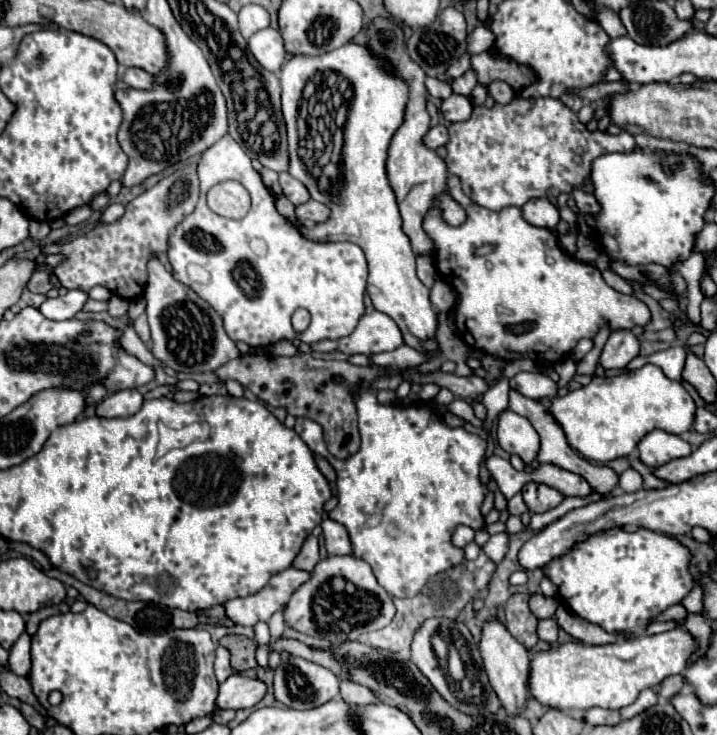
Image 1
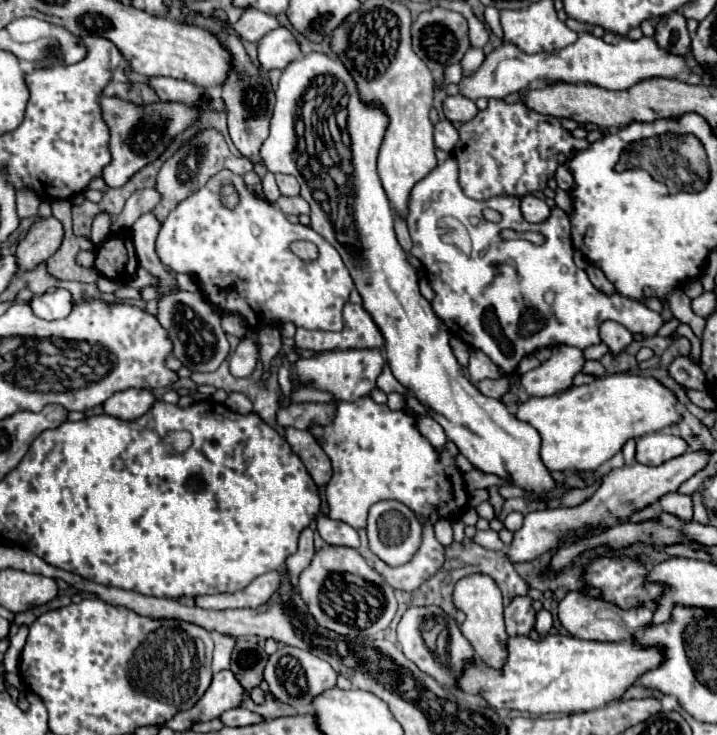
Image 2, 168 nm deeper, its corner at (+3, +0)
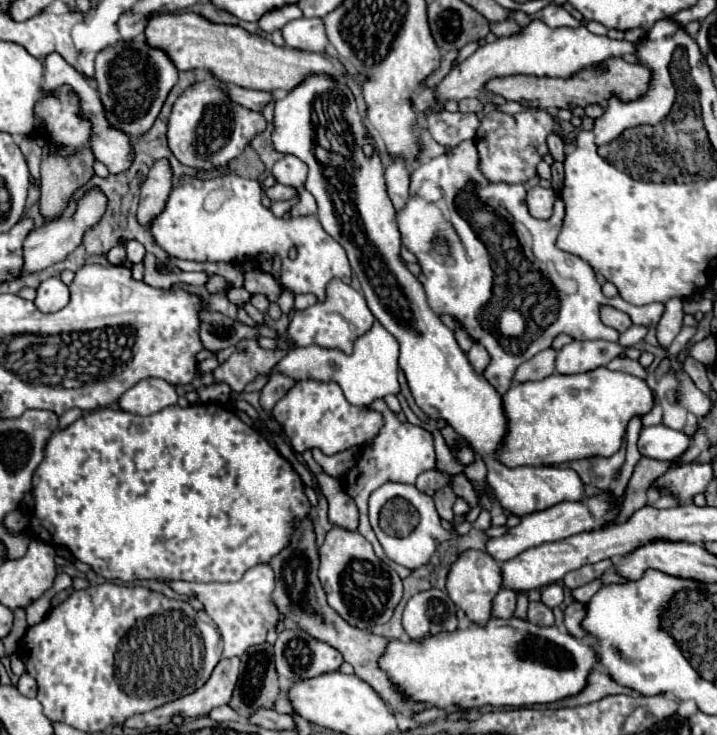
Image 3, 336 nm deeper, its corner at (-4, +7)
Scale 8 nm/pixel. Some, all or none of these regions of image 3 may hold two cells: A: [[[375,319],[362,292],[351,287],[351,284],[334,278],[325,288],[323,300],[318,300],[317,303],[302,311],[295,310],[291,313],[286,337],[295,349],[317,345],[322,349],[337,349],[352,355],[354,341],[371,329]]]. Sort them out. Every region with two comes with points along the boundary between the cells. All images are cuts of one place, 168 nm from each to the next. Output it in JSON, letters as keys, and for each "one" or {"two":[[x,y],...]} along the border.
{"A":"one"}

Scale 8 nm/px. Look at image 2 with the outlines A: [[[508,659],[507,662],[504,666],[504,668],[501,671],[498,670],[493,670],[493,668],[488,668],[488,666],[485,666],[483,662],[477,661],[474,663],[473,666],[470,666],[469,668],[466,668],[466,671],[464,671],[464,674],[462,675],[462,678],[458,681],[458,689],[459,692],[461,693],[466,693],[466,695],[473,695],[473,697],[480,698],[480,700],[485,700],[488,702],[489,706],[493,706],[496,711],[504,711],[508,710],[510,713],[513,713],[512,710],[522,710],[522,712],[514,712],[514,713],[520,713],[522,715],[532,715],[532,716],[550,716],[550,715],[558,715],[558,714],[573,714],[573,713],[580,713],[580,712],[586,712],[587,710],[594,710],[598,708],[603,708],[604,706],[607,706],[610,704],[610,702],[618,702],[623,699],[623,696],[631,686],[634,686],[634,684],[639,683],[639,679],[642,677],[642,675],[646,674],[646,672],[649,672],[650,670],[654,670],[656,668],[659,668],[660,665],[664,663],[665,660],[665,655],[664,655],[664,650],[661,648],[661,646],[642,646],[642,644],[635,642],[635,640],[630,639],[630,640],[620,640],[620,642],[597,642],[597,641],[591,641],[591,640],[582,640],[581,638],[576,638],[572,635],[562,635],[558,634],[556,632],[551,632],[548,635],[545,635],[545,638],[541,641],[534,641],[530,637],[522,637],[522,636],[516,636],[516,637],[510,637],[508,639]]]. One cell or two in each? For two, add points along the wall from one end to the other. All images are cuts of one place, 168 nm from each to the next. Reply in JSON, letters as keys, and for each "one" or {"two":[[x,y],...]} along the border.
{"A":"one"}

